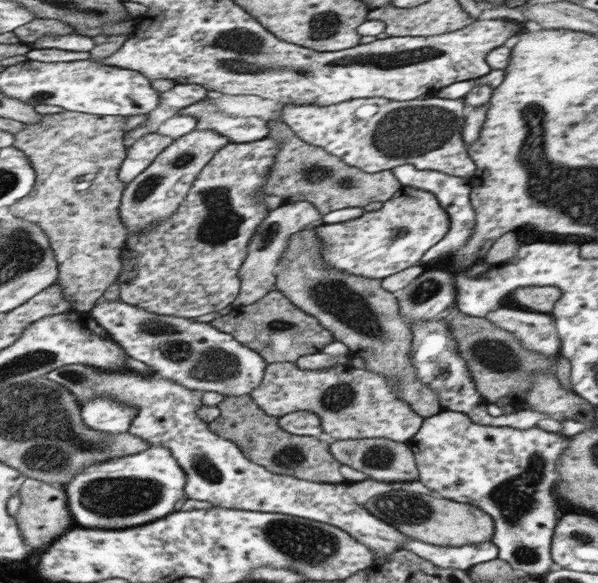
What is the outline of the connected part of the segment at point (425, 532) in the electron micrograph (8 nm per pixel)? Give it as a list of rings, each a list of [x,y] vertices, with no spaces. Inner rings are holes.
[[[391,490],[376,498],[378,500],[370,498],[368,502],[365,502],[370,513],[374,512],[374,516],[382,516],[386,524],[393,525],[404,536],[436,546],[462,547],[491,542],[496,531],[496,522],[493,517],[472,504],[404,490],[396,490],[396,492]]]

